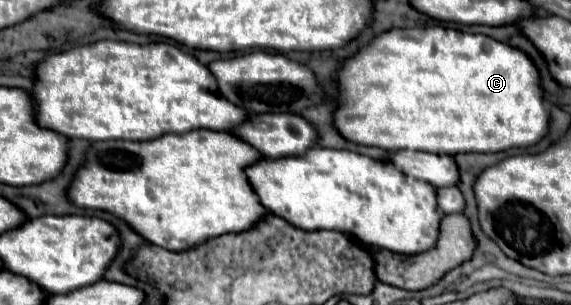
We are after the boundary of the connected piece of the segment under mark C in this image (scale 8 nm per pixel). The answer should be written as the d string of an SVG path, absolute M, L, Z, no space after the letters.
M429 26L429 28L395 28L389 30L381 36L377 36L371 44L367 44L359 54L355 54L351 60L343 64L343 68L337 74L341 92L343 92L343 102L339 110L335 112L335 126L339 132L357 142L357 144L367 144L367 146L379 146L383 150L423 150L423 152L449 152L449 154L459 154L459 152L503 152L509 148L529 148L535 146L539 140L543 140L549 134L551 128L551 112L545 106L545 90L541 86L541 74L539 68L533 64L533 60L519 48L513 48L505 42L493 40L483 34L467 34L459 32L453 28L443 28L443 26Z

